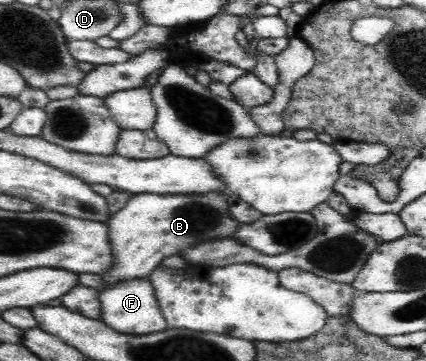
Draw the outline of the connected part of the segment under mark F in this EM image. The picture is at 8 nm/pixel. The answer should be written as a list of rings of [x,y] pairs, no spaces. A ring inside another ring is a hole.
[[[149,278],[128,279],[114,283],[99,292],[101,303],[101,321],[110,325],[118,333],[128,335],[148,335],[156,331],[164,331],[168,324],[159,303],[155,299],[155,289]]]

